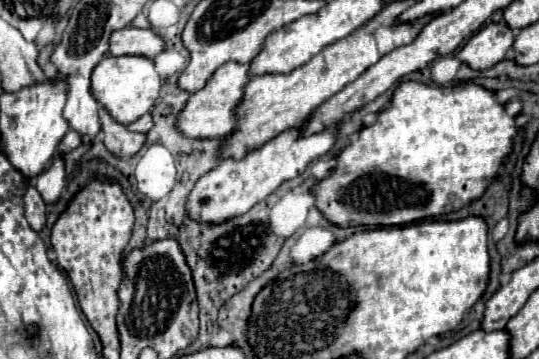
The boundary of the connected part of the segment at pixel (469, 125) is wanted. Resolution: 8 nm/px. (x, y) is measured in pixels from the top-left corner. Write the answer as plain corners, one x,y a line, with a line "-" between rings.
401,82
393,96
391,96
391,106
381,110
377,114
377,120
371,124
371,126
365,126
361,132
359,132
359,138
351,144
347,144
339,156
337,156
337,164
335,168
331,170
331,174
323,180
317,182
317,186
313,186
313,196
315,196
315,208
335,226
341,226
341,228
349,228
349,226
405,226
405,224
411,224
411,222
417,222
417,220
423,220
423,218
435,218
435,216
441,216
441,214
449,214
449,212
457,212
461,210
467,202
483,196
485,188
491,184
491,180
495,178
499,166
501,166
501,160
511,152
511,146
513,146
513,136
517,134
517,128
515,128
515,118
513,116
507,116
505,114
505,108
503,104
499,104
495,100
495,92
491,90
485,90
473,82
457,82
457,84
451,84
451,86
427,86
427,84
421,84
421,82

